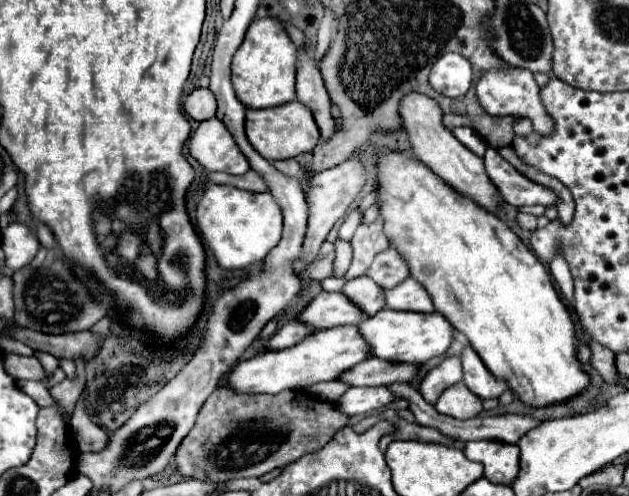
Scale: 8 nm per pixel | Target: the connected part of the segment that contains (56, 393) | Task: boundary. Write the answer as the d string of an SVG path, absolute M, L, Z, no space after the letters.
M76 362L76 378L66 378L60 384L56 384L54 388L50 388L50 394L58 400L60 406L64 406L70 414L74 410L74 404L78 400L78 396L84 390L84 362Z

